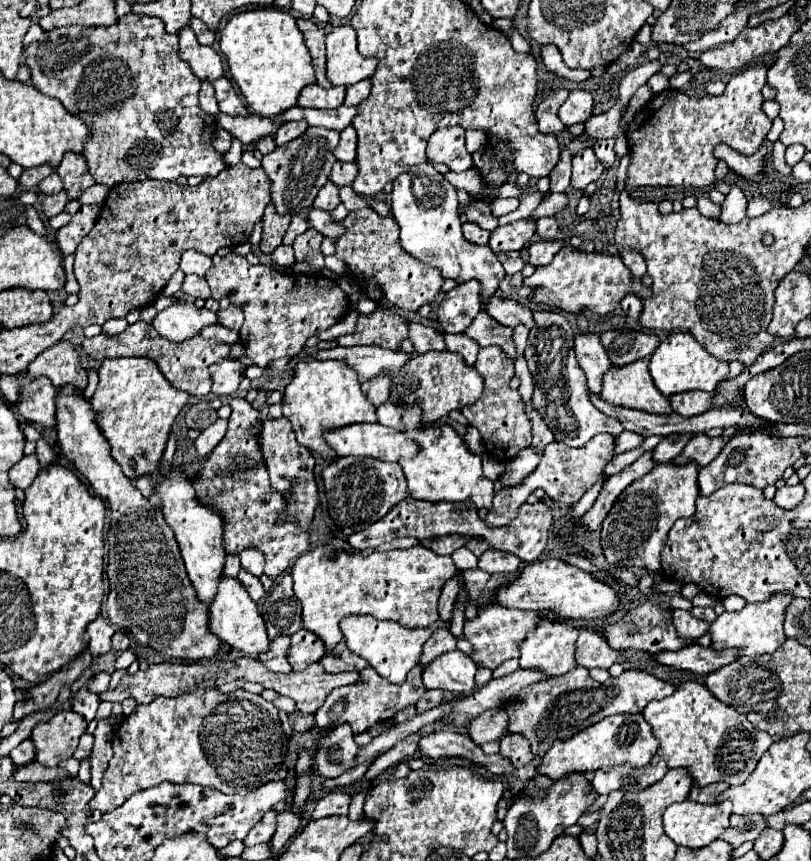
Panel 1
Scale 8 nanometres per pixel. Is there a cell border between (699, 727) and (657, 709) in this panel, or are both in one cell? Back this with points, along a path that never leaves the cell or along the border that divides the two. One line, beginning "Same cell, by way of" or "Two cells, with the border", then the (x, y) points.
Same cell, by way of (696, 732), (672, 706)

